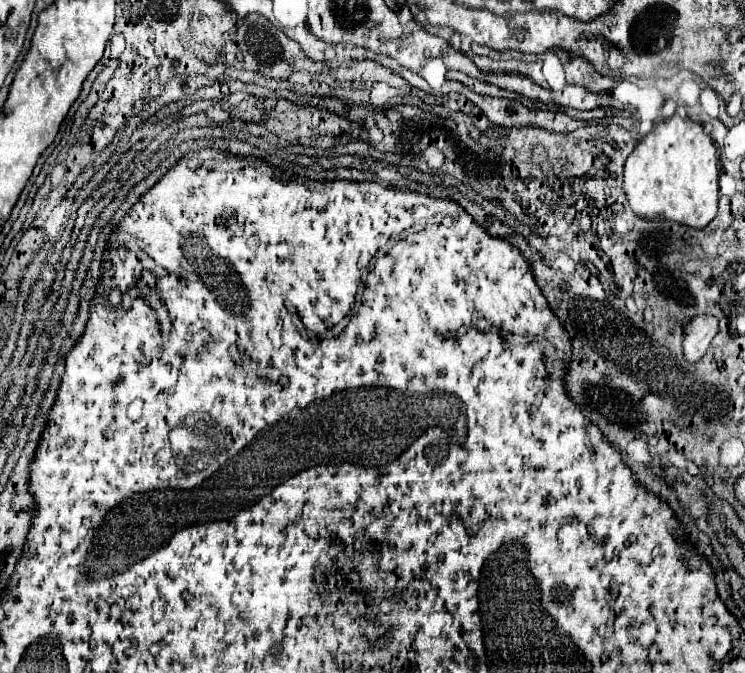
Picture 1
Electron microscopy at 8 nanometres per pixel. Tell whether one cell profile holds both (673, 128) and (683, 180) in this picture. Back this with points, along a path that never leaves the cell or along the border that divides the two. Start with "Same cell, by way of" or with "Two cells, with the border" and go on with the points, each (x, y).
Same cell, by way of (679, 154)

